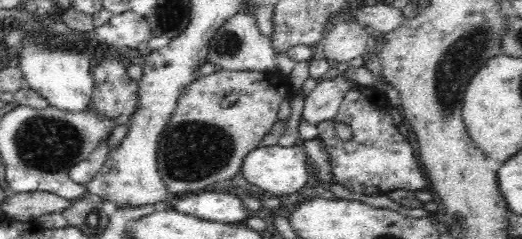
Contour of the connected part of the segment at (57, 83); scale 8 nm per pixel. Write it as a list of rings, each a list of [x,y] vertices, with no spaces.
[[[31,34],[22,37],[18,48],[19,68],[24,74],[25,85],[38,93],[40,99],[52,108],[64,112],[83,113],[93,94],[94,78],[92,77],[92,57],[90,48],[80,51],[69,49],[47,49],[30,40]]]

